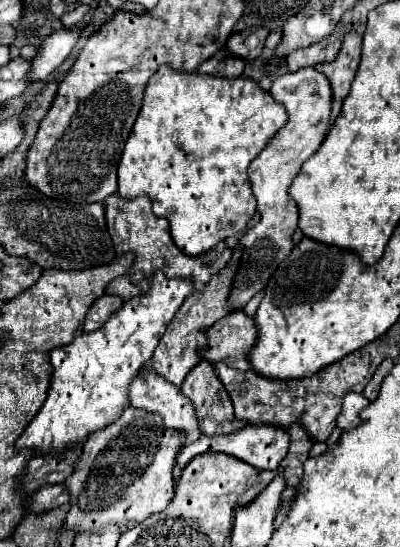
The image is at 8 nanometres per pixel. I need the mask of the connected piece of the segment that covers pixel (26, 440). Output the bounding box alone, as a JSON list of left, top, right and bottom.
[16,271,192,455]

